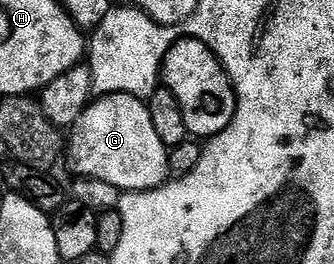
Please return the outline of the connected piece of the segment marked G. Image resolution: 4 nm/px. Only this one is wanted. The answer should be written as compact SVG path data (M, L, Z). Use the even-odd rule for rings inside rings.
M125 93L94 99L75 118L65 140L67 162L76 177L104 180L121 192L144 193L168 181L169 148L161 143L146 103Z

